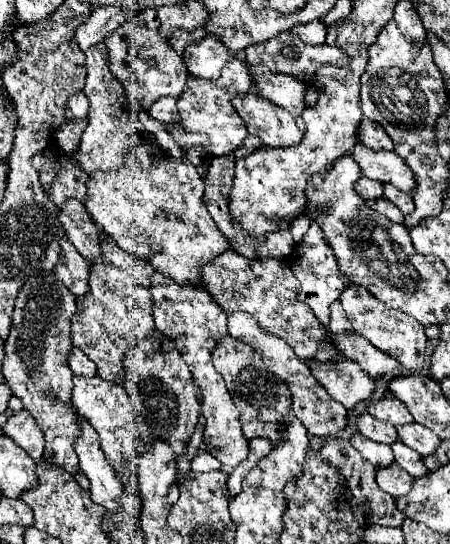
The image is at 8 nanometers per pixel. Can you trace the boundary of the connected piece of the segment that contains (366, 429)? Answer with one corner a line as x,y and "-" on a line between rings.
370,414
358,416
358,428
366,438
380,442
380,444
394,444
398,440
394,426
390,426
388,422
380,422

